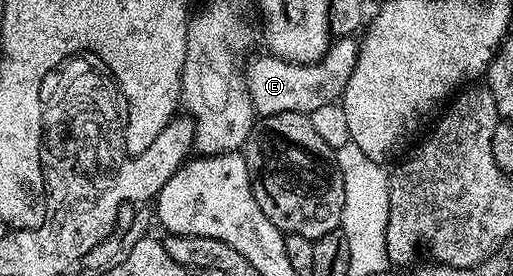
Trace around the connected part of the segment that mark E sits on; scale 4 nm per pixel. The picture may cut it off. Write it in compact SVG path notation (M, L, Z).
M344 36L331 43L329 52L315 64L289 64L278 56L261 54L244 68L244 83L250 92L255 113L259 117L285 112L312 113L320 106L335 103L341 97L348 78L356 66L359 41L354 36Z

